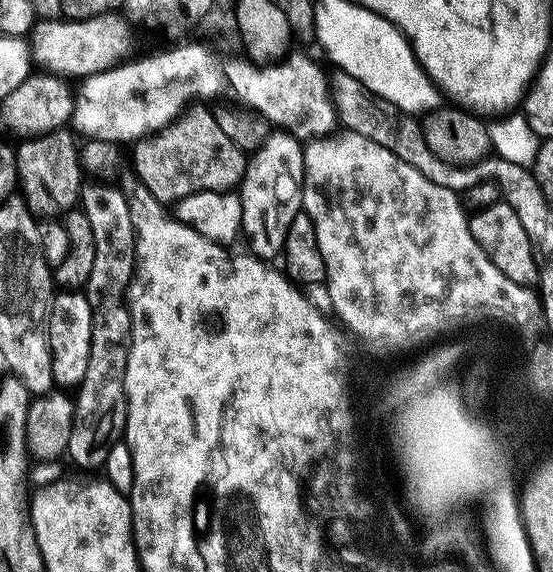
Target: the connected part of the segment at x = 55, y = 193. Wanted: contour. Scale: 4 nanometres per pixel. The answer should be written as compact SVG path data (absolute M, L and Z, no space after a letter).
M62 127L30 136L21 141L22 145L16 146L20 196L24 197L32 213L42 218L60 218L78 204L79 193L75 186L82 180L83 166L78 142L73 142L72 136L74 134L68 128Z

